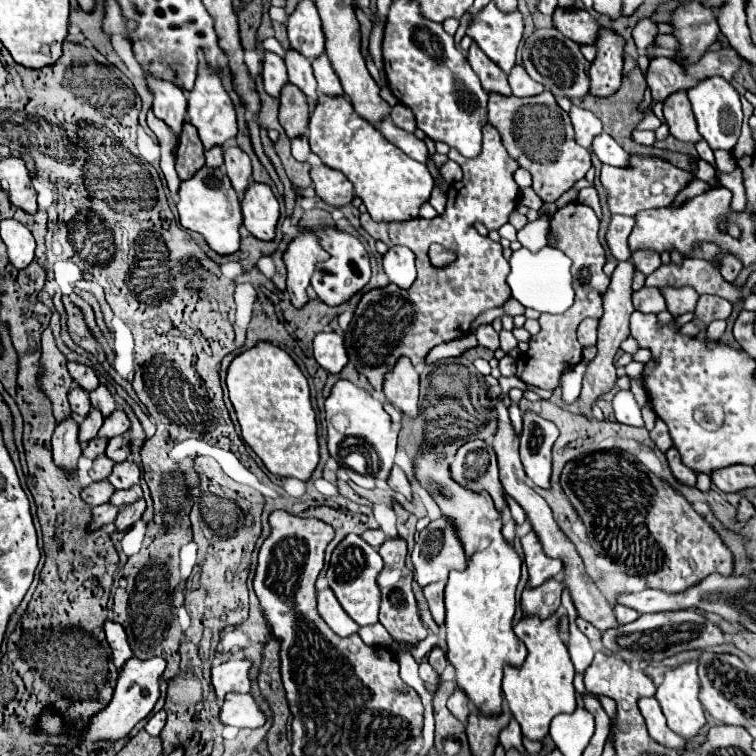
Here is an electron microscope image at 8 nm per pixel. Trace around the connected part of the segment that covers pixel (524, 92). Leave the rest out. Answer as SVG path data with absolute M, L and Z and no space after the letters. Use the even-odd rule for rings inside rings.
M515 66L509 74L509 84L513 88L513 94L523 98L523 96L537 96L543 92L543 84L531 80L531 76L525 72L523 66Z

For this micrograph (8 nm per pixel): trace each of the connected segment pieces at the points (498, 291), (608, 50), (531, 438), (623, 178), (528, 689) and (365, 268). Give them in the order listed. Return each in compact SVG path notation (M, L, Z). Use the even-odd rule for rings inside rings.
M485 124L483 128L483 152L477 158L465 158L455 150L451 150L447 156L461 166L463 178L461 182L453 182L449 186L447 210L443 216L433 220L415 218L393 224L373 222L367 212L361 214L361 226L375 240L381 240L387 246L401 244L413 248L417 264L417 280L409 290L375 288L365 292L345 334L349 362L369 380L377 392L383 390L383 376L393 370L397 358L407 356L415 366L423 364L431 348L465 336L469 332L469 324L481 312L503 306L511 298L507 286L509 262L503 258L501 246L489 238L479 236L473 224L481 220L487 230L499 230L503 224L507 224L509 214L515 210L519 198L519 186L513 180L519 164L507 154L497 128L491 124ZM433 242L457 250L457 260L443 268L431 266L427 250Z
M601 30L597 40L597 58L591 64L589 78L589 94L597 98L607 98L615 94L621 86L621 70L623 70L623 46L625 40L615 32Z
M527 412L523 416L523 432L521 432L521 462L525 474L539 488L549 488L551 478L551 448L557 440L559 430L549 420L537 416L535 412Z
M631 156L631 166L629 168L613 168L613 166L603 166L601 170L601 184L607 190L609 196L609 208L613 214L627 214L635 216L637 212L645 208L663 208L673 202L673 198L693 180L691 172L679 170L673 164L659 160L659 158L641 158L641 156ZM659 182L663 184L661 194L653 194L653 184Z
M551 614L549 618L541 620L539 616L525 616L517 626L515 634L527 644L527 660L521 668L505 668L503 678L503 692L507 696L511 714L521 724L523 736L531 740L543 740L549 734L549 722L553 716L563 712L573 712L575 702L575 688L573 688L573 662L569 658L569 650L559 636L559 614Z
M323 226L315 230L315 236L321 240L321 248L329 254L329 260L317 262L317 268L311 278L311 286L321 302L327 306L339 306L343 302L349 302L357 292L361 292L367 282L371 280L371 264L369 264L369 252L361 244L361 240L349 232L339 230L337 226Z

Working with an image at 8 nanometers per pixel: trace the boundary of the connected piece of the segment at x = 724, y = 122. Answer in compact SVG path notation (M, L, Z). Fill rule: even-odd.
M713 76L713 78L701 80L697 86L689 88L687 92L689 92L689 100L693 104L693 112L695 112L695 118L697 118L699 134L707 140L711 150L733 152L733 148L737 144L737 138L739 138L741 120L743 120L737 90L729 82L721 80L719 76Z

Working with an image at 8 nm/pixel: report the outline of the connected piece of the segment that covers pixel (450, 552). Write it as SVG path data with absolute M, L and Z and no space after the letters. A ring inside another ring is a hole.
M445 518L431 522L421 532L421 538L411 552L411 560L421 588L439 580L445 582L449 570L465 568L465 552L455 536L455 530Z

